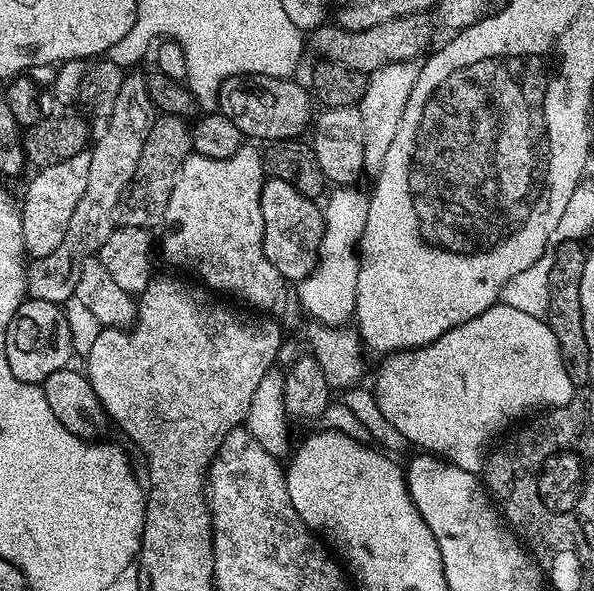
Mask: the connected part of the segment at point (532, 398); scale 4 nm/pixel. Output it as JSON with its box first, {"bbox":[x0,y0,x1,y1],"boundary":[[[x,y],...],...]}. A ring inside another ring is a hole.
{"bbox":[372,304,576,475],"boundary":[[[501,304],[489,306],[480,312],[480,316],[444,332],[444,336],[426,346],[387,354],[381,362],[372,393],[377,398],[384,421],[395,426],[412,445],[418,446],[414,448],[419,451],[445,458],[477,475],[483,473],[488,447],[495,441],[493,438],[509,422],[516,421],[529,410],[541,411],[568,404],[576,393],[572,380],[568,380],[568,372],[564,372],[560,344],[550,323]]]}

